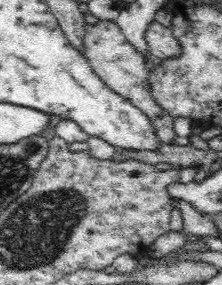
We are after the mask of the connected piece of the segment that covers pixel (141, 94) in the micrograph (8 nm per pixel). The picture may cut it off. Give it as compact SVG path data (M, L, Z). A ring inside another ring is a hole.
M99 19L97 23L86 22L82 25L82 29L84 29L84 35L81 37L83 45L81 55L87 60L87 64L91 66L96 77L152 119L156 135L161 142L172 141L172 137L175 135L172 130L174 118L162 117L161 109L155 107L154 102L149 99L147 91L143 91L141 88L141 57L139 57L136 47L126 40L112 20Z

